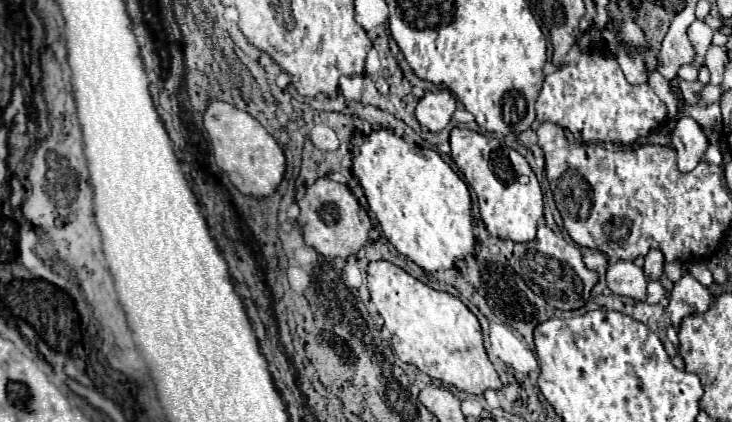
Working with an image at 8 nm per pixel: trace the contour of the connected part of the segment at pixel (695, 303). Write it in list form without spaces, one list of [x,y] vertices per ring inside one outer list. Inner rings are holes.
[[[684,274],[670,292],[670,304],[666,308],[672,326],[678,328],[684,316],[690,314],[704,314],[710,308],[712,294],[706,286],[702,286],[692,274]]]

